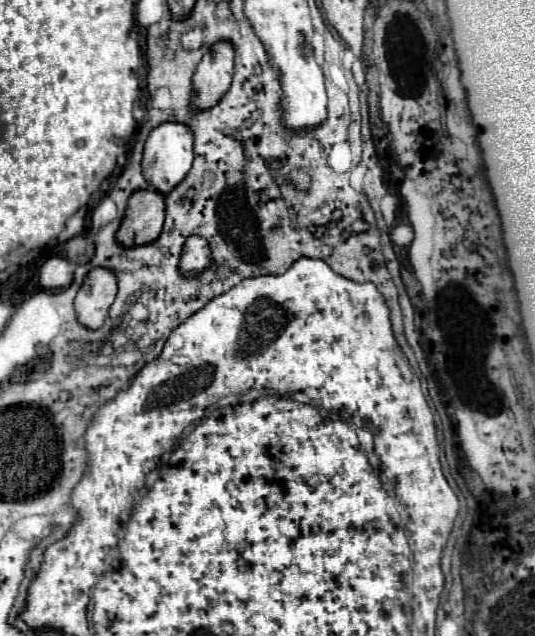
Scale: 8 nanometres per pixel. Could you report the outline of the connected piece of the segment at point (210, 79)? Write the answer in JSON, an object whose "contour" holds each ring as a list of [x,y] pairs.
{"contour":[[[227,41],[215,43],[199,61],[193,73],[191,109],[211,109],[227,93],[233,79],[235,49]]]}

